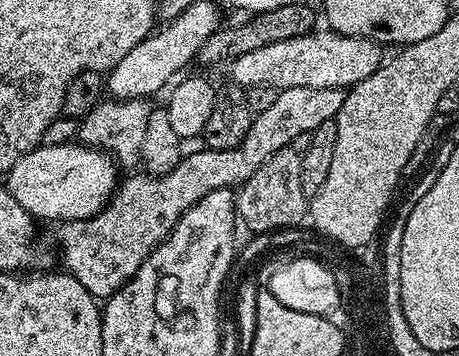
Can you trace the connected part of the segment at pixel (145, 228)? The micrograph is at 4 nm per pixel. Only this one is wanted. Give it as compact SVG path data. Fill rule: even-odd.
M281 88L267 110L253 115L250 130L238 147L214 150L205 146L198 154L180 159L178 166L165 176L139 174L129 180L121 179L101 212L90 218L65 220L59 225L56 240L68 275L78 278L91 296L113 296L131 276L138 274L138 266L171 234L186 210L214 190L235 189L245 184L274 153L289 147L298 134L313 132L322 122L335 120L345 95L342 88Z

